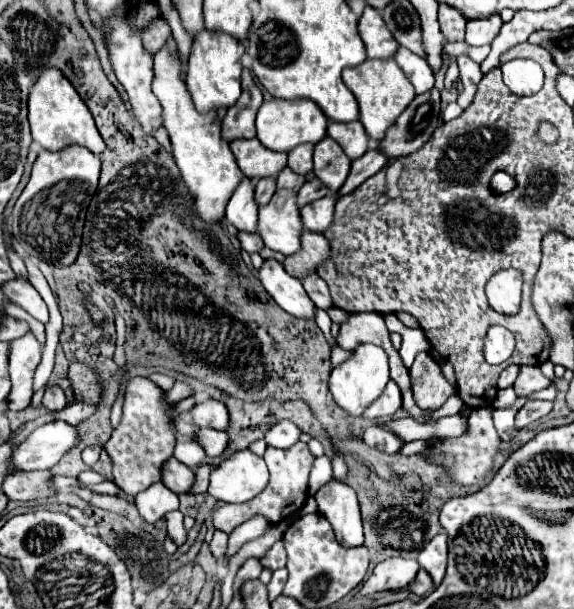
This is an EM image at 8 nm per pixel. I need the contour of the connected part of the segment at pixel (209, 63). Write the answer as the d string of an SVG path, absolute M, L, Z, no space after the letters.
M203 28L193 38L193 46L187 60L187 90L195 102L195 108L199 112L207 112L211 108L229 108L237 102L241 94L241 56L245 52L243 42L235 40L231 34L213 32Z

